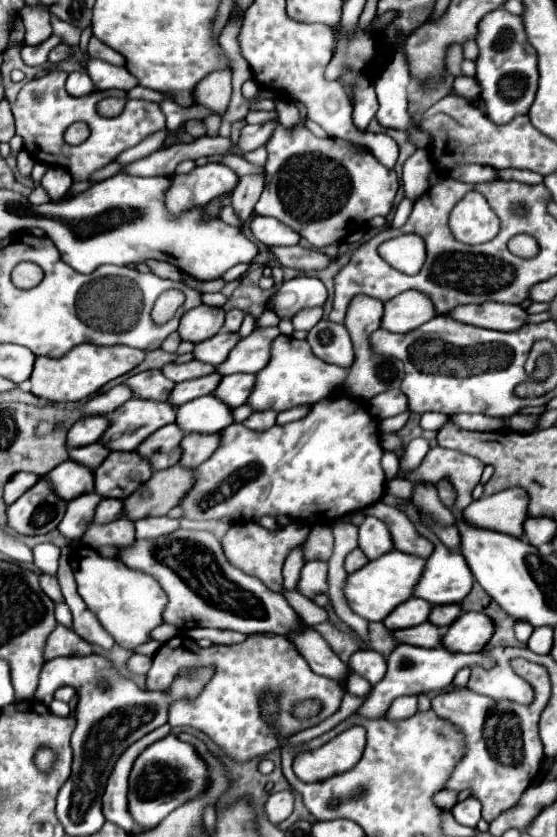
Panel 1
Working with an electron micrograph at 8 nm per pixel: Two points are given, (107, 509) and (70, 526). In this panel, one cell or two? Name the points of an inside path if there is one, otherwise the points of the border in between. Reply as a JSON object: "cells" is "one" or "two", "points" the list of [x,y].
{"cells":"two","points":[[94,523],[96,508],[103,499]]}

